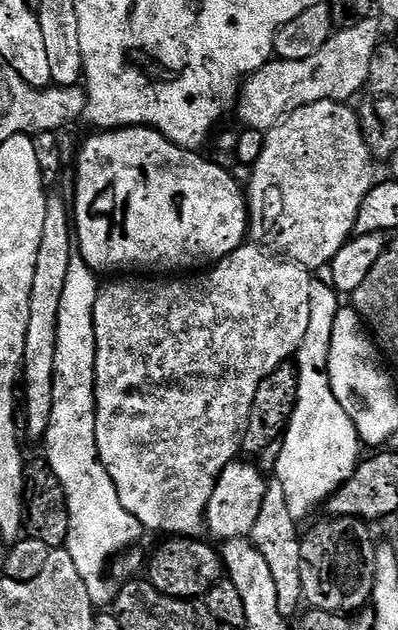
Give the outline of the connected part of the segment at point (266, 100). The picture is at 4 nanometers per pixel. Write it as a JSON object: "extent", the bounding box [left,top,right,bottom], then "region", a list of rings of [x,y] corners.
{"extent":[236,18,380,133],"region":[[[371,18],[351,28],[335,31],[328,43],[312,58],[304,58],[303,60],[279,60],[274,58],[271,59],[269,64],[266,64],[260,70],[256,70],[253,76],[245,77],[236,101],[236,113],[238,112],[239,118],[243,120],[243,125],[247,129],[265,133],[277,126],[291,112],[308,106],[312,102],[320,102],[321,100],[346,102],[351,99],[349,96],[357,97],[361,93],[362,87],[366,85],[368,70],[372,66],[372,58],[376,54],[380,43],[376,20]]]}

